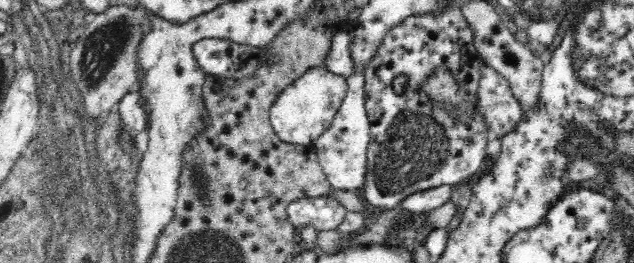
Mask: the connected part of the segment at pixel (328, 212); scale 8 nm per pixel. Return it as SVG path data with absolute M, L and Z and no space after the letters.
M331 196L308 197L289 206L287 220L300 239L300 231L306 227L314 227L317 233L336 229L344 221L346 212L346 208Z

